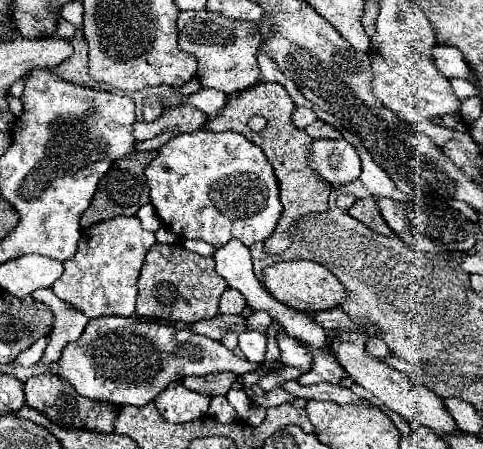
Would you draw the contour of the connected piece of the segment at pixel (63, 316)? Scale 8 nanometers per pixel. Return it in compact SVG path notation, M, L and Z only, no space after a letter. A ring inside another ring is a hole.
M37 289L37 291L33 291L33 297L41 303L45 303L55 315L53 329L47 337L47 349L41 359L43 363L55 363L55 361L59 361L63 347L81 337L89 319L85 315L81 315L81 311L77 307L71 307L71 303L61 301L51 289Z

